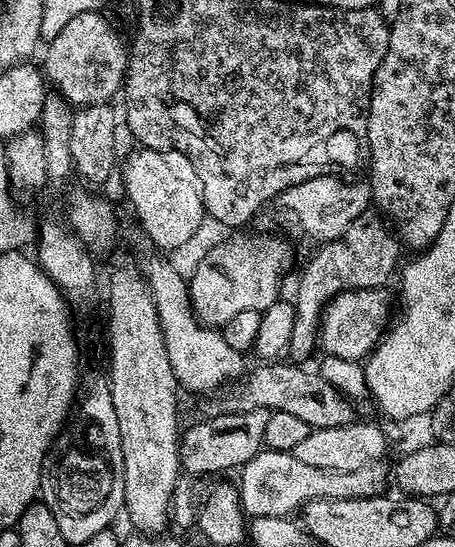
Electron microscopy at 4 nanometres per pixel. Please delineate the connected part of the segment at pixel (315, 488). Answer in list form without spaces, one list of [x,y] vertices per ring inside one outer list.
[[[260,449],[250,461],[239,467],[240,506],[249,519],[258,516],[295,515],[306,503],[318,498],[374,498],[385,493],[384,485],[389,485],[390,470],[377,460],[362,464],[362,468],[353,470],[331,470],[330,468],[313,468],[310,464],[302,464],[287,450]]]

